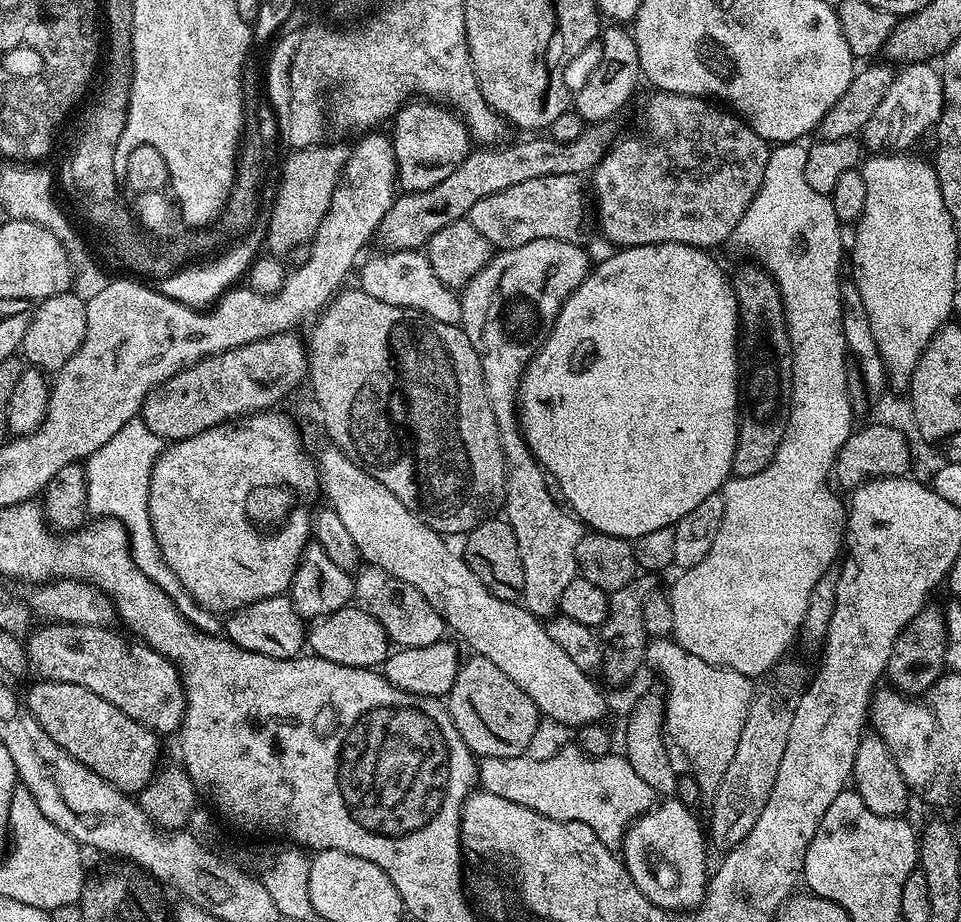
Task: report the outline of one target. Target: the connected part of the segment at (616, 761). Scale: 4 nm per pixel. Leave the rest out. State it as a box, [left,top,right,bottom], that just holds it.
[478,746,654,850]

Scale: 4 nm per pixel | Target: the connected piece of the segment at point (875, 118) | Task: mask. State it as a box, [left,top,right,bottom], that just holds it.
[862,62,944,154]

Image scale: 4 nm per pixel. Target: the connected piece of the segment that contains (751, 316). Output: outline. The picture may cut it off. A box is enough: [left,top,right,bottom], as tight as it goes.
[731,262,792,476]

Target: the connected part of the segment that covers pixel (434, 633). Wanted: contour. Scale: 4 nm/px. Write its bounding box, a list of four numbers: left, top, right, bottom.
[354,570,446,648]

